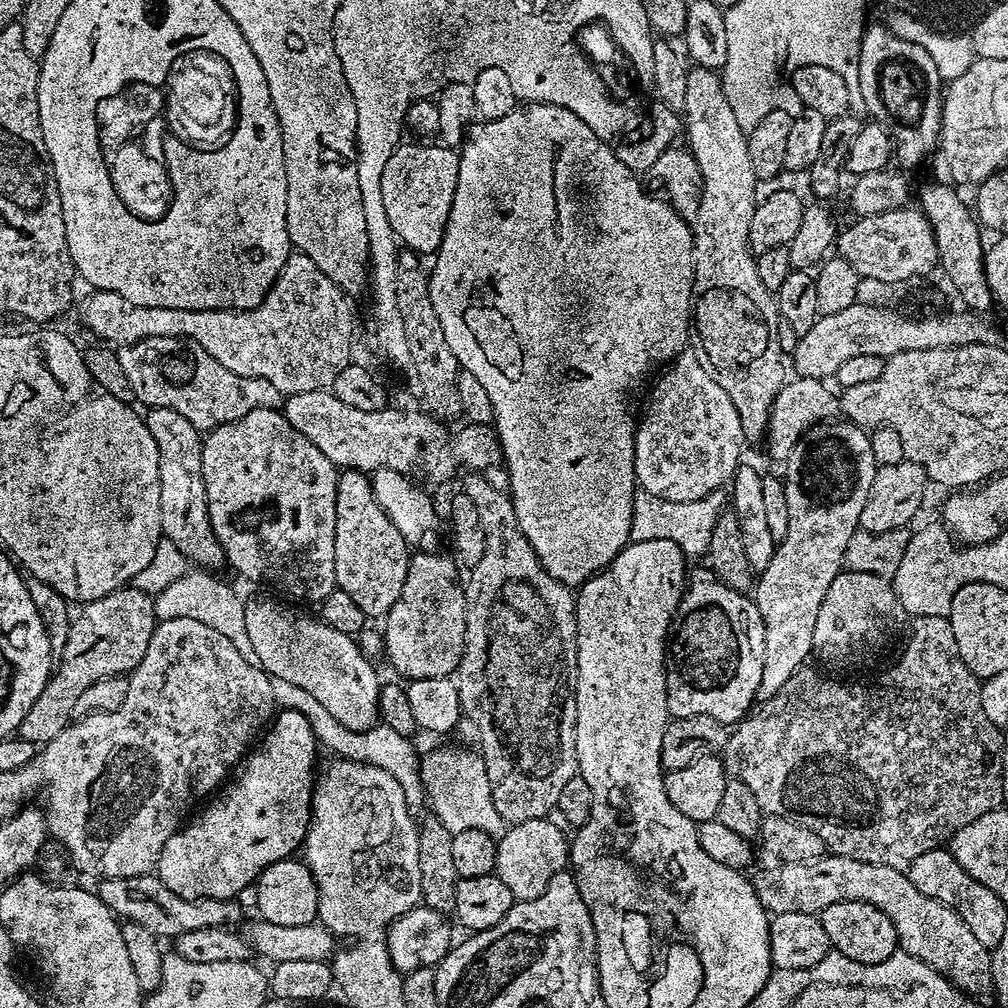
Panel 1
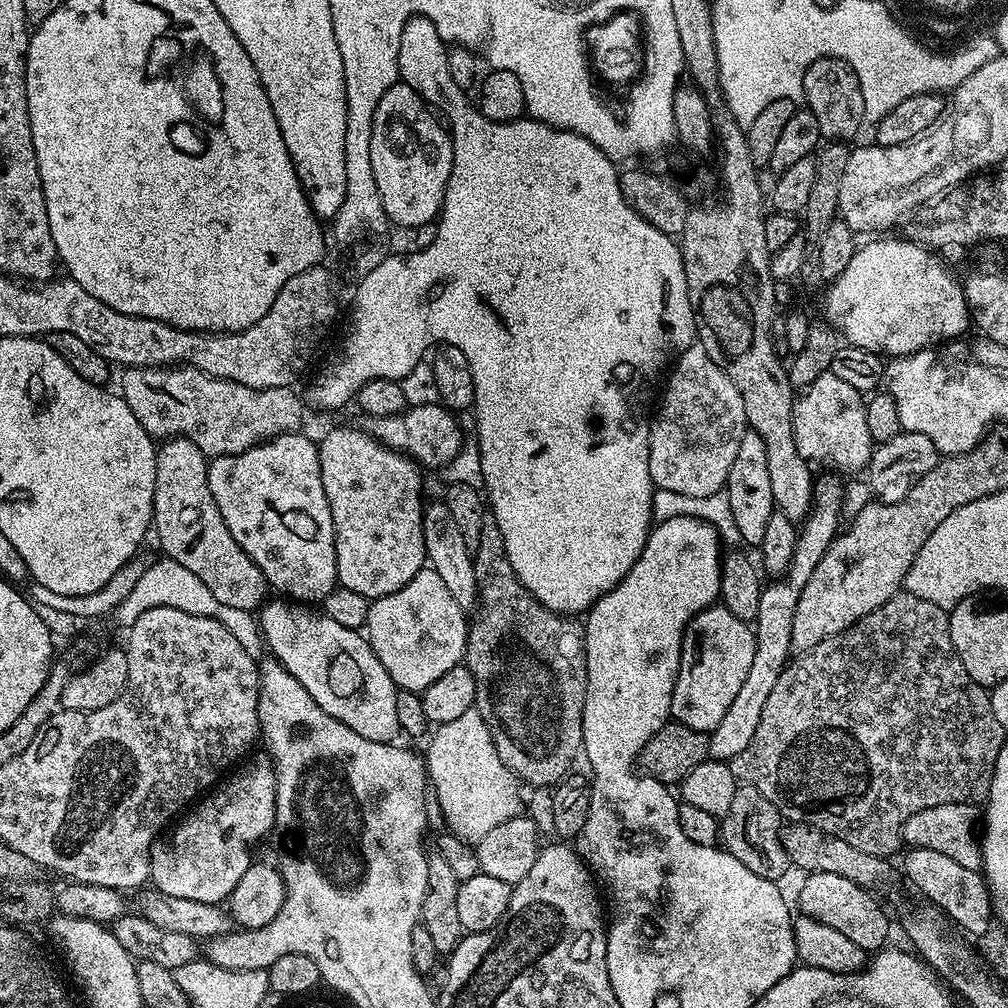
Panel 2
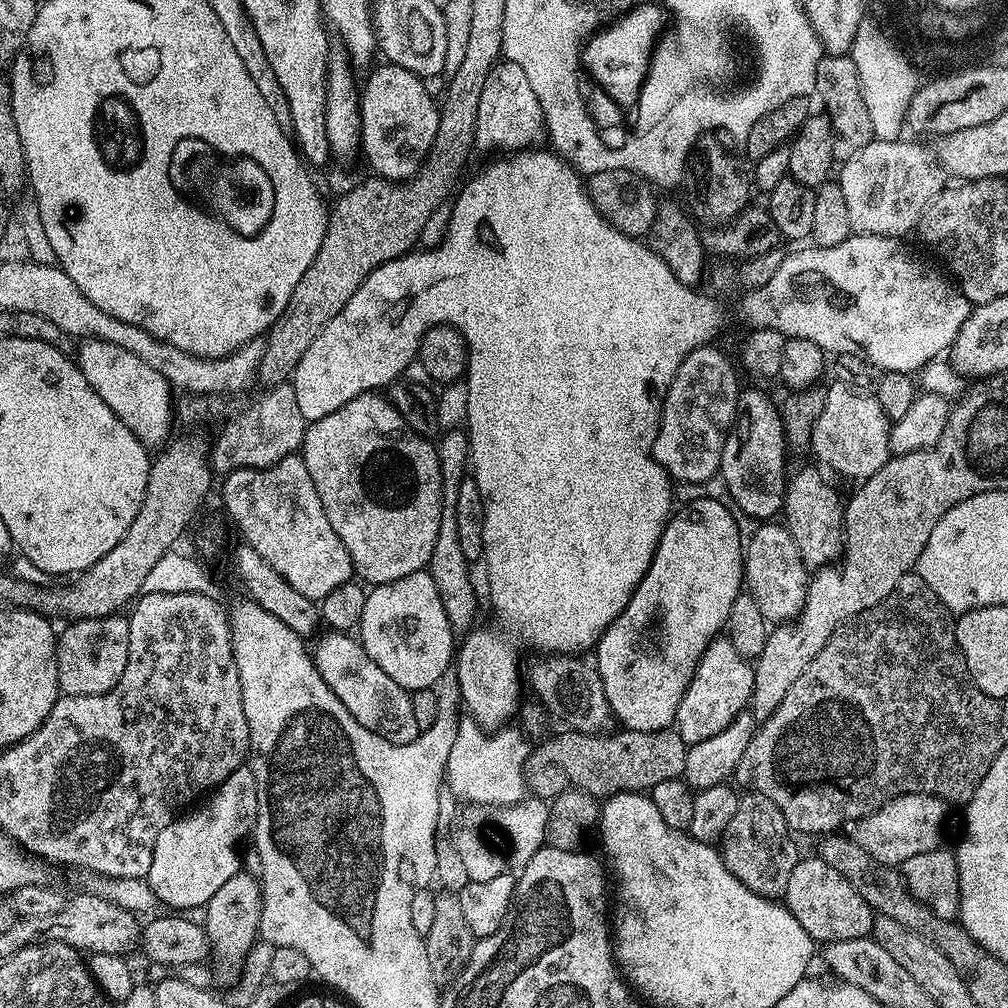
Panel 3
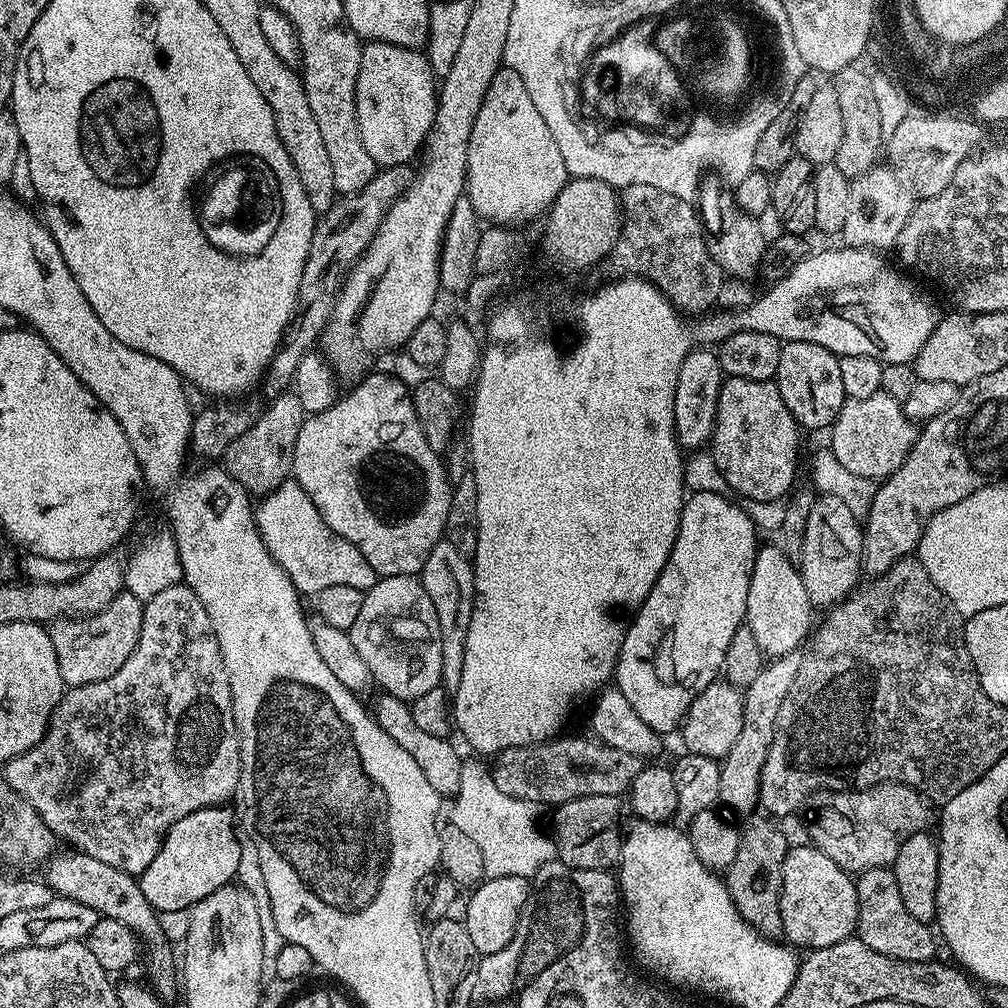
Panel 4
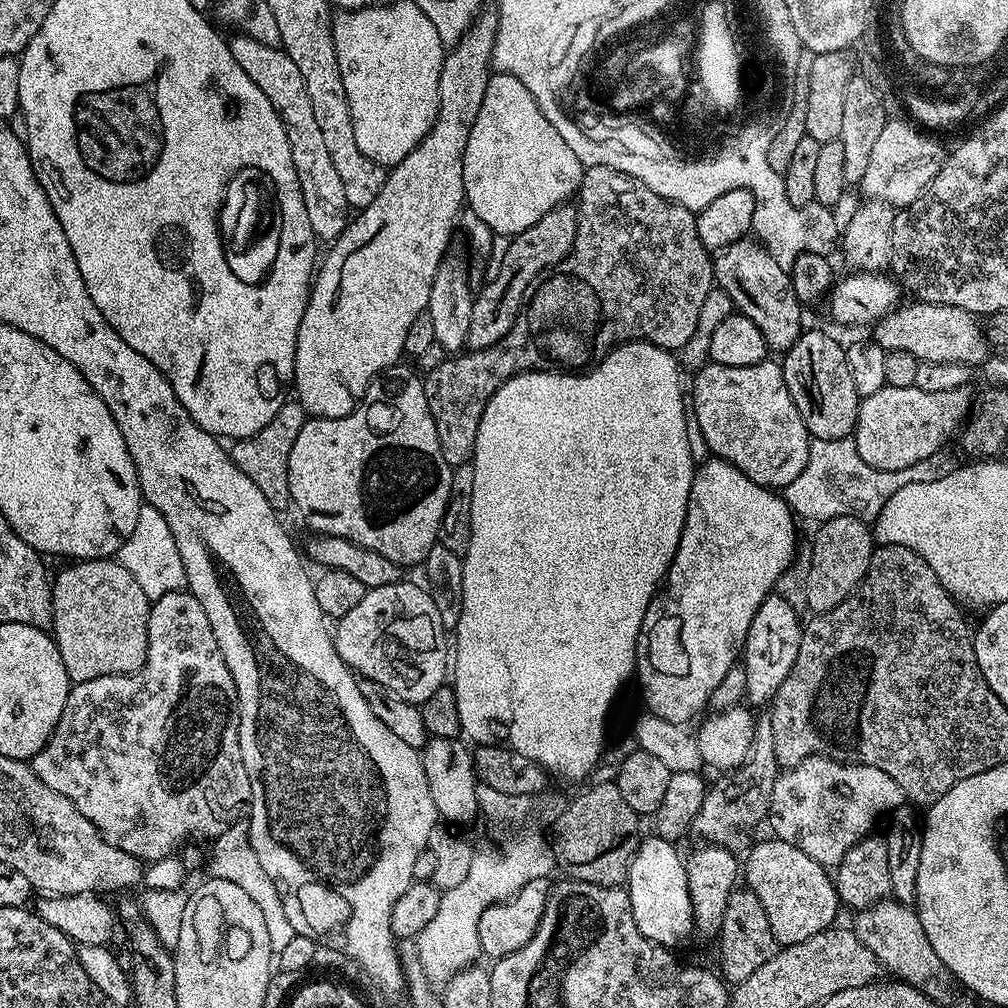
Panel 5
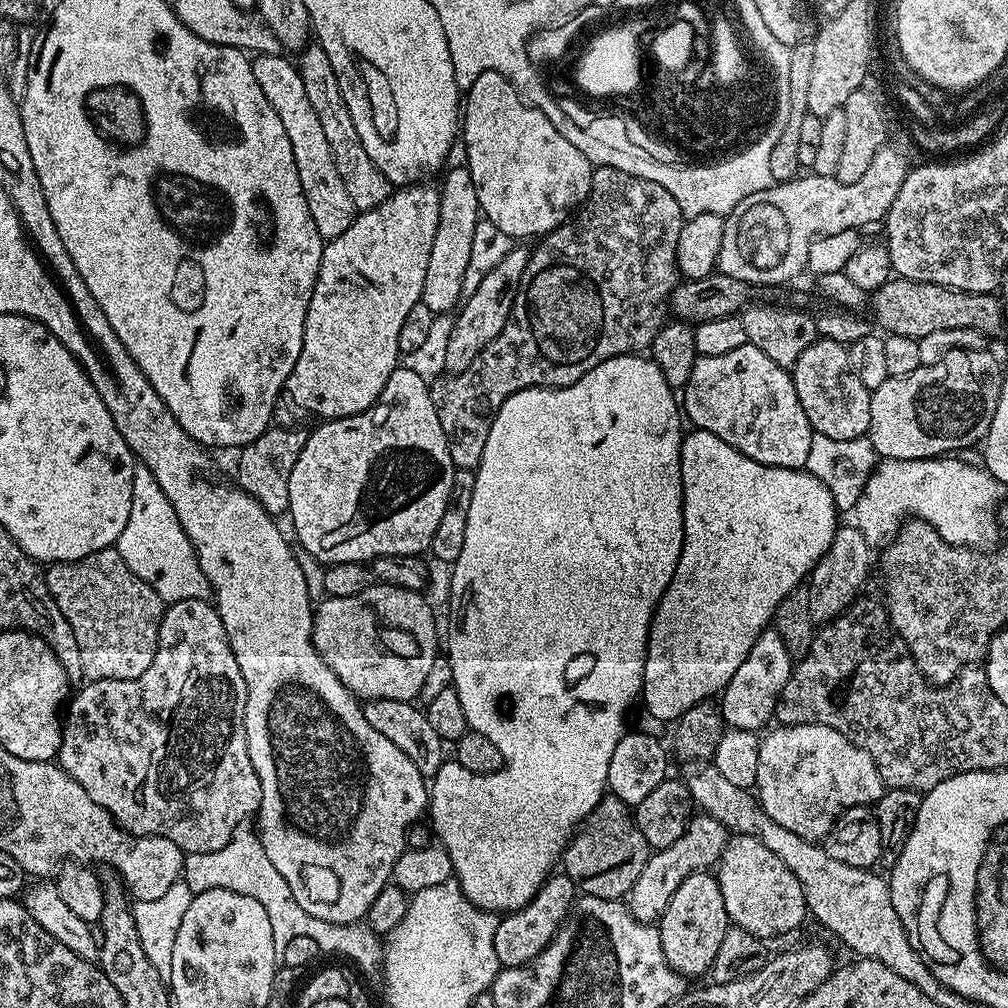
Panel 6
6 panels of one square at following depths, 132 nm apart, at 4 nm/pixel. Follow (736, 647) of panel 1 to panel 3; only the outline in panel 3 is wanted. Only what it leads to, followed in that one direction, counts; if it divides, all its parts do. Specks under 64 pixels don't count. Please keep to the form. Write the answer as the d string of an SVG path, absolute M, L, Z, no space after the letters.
M728 639L710 641L708 649L700 655L694 676L690 678L690 686L686 686L686 694L682 694L682 702L678 702L674 731L684 744L697 744L718 734L718 730L726 730L736 715L745 711L754 690L752 670L753 665L740 657Z

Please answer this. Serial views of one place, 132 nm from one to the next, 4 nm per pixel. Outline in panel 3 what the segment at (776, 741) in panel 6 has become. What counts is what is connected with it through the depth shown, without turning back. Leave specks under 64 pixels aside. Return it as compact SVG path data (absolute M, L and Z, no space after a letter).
M917 792L896 796L886 801L881 808L870 813L869 816L863 816L855 821L850 835L858 846L862 846L862 850L866 850L866 854L870 854L870 858L878 858L878 862L883 864L899 866L906 862L906 858L914 858L914 854L926 854L926 850L934 850L945 843L944 808L946 809L945 801L938 799L937 796L927 796Z

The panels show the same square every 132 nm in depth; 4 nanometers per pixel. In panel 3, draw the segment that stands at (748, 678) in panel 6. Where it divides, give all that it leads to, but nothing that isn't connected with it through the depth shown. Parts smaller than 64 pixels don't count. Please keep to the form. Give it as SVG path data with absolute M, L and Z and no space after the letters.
M764 522L744 546L744 583L746 591L758 602L765 620L769 622L791 622L800 615L806 600L810 570L794 546L794 538L780 522Z

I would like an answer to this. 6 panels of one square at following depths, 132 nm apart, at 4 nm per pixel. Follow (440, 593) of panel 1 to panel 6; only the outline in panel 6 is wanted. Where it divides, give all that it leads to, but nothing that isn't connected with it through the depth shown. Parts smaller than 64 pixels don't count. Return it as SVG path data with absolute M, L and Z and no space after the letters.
M373 583L371 588L362 590L350 598L328 596L317 603L312 618L312 641L316 653L330 666L330 670L342 682L346 690L361 701L369 700L410 700L420 695L430 670L438 662L436 647L442 640L436 637L436 616L425 597L409 588L395 588L389 584Z

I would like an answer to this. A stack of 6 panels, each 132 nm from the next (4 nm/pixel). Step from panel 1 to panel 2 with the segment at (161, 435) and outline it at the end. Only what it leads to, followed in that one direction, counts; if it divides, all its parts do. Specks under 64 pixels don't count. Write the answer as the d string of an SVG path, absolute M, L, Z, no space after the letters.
M184 436L165 439L157 447L152 507L154 536L156 532L160 539L160 552L186 566L218 598L218 602L234 606L234 610L255 613L265 603L270 585L250 554L234 542L234 534L230 534L214 502L214 494L210 494L209 463L209 457Z

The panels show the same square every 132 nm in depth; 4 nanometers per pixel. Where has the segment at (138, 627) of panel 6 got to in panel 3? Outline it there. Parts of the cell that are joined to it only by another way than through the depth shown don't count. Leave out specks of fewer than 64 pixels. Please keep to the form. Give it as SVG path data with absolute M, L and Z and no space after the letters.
M115 614L93 620L73 620L67 626L69 628L64 633L61 631L56 641L56 665L61 693L65 696L97 696L106 694L114 686L118 686L126 670L126 658L130 650L128 616Z

